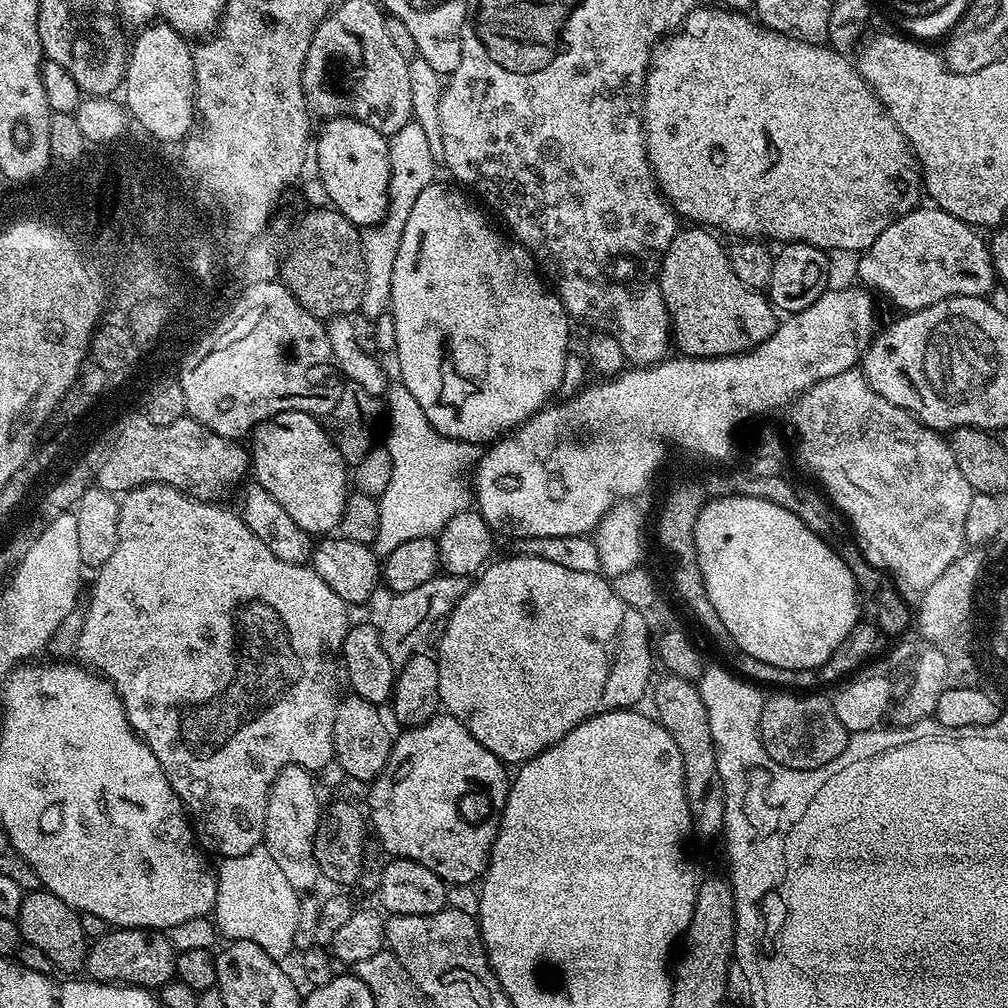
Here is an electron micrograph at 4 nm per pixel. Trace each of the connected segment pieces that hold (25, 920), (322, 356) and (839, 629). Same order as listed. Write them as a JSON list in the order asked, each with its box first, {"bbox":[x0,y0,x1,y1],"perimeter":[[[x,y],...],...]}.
[{"bbox":[15,890,90,974],"perimeter":[[[47,890],[27,893],[22,902],[22,910],[18,910],[15,921],[20,928],[21,941],[42,950],[57,973],[80,974],[85,971],[90,941],[82,930],[80,913],[62,902],[62,898]]]},{"bbox":[184,284,345,442],"perimeter":[[[263,284],[260,287],[252,288],[252,291],[247,291],[243,299],[240,299],[239,303],[236,304],[235,312],[228,316],[228,319],[220,325],[220,328],[217,328],[217,332],[213,333],[213,336],[204,340],[204,344],[196,349],[184,369],[185,404],[187,405],[188,414],[201,418],[200,424],[208,427],[214,434],[237,442],[243,441],[252,429],[257,428],[263,420],[268,420],[272,416],[277,416],[283,412],[309,412],[317,418],[331,417],[334,406],[338,406],[338,398],[342,398],[345,383],[345,377],[332,356],[327,327],[317,317],[309,318],[305,311],[301,311],[300,307],[296,307],[296,304],[292,303],[284,289],[269,284]]]},{"bbox":[694,496,861,670],"perimeter":[[[732,496],[709,499],[703,505],[694,526],[694,546],[698,550],[698,566],[702,570],[702,582],[706,586],[706,594],[713,604],[714,610],[718,610],[718,618],[722,618],[722,626],[726,626],[729,641],[737,644],[743,655],[750,658],[758,658],[758,662],[770,662],[770,666],[778,666],[786,670],[810,670],[820,668],[826,661],[841,651],[842,645],[855,631],[858,621],[861,619],[861,596],[857,592],[856,579],[850,574],[850,566],[847,565],[843,555],[829,541],[823,540],[798,514],[790,514],[790,510],[782,510],[769,500],[763,500],[757,496]]]}]

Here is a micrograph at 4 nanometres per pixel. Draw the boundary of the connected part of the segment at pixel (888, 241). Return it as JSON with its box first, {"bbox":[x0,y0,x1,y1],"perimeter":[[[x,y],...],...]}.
{"bbox":[856,206,997,313],"perimeter":[[[917,206],[898,218],[862,253],[856,264],[859,283],[873,293],[885,296],[901,313],[917,312],[934,306],[951,296],[987,297],[997,283],[996,267],[992,264],[992,253],[979,231],[973,225],[954,218],[946,210],[935,206]]]}

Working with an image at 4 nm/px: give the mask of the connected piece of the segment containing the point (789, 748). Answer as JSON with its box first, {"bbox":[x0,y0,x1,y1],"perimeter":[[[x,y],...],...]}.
{"bbox":[759,692,850,770],"perimeter":[[[776,692],[769,695],[759,716],[759,734],[774,762],[787,769],[808,770],[828,765],[844,752],[850,733],[835,714],[831,699],[821,693]]]}

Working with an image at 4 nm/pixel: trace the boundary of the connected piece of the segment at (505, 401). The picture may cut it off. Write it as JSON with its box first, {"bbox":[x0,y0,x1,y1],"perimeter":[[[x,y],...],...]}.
{"bbox":[390,182,570,446],"perimeter":[[[433,182],[422,190],[414,202],[413,209],[410,210],[409,217],[406,218],[401,241],[398,242],[398,254],[394,261],[394,274],[390,283],[392,336],[396,339],[396,360],[400,363],[398,380],[406,386],[406,390],[410,390],[410,394],[414,394],[418,406],[422,406],[422,414],[426,414],[430,426],[434,426],[438,434],[467,444],[488,446],[523,424],[525,420],[529,420],[535,412],[539,412],[551,401],[548,399],[552,395],[557,395],[561,391],[563,367],[566,366],[566,358],[570,353],[568,347],[570,317],[562,306],[560,297],[555,291],[550,290],[549,285],[542,279],[532,253],[523,244],[505,235],[499,227],[496,229],[484,217],[485,209],[479,203],[471,204],[467,200],[469,197],[459,187],[448,184]]]}

